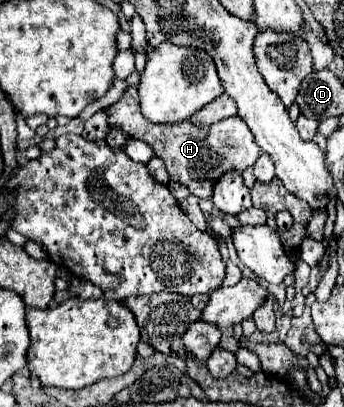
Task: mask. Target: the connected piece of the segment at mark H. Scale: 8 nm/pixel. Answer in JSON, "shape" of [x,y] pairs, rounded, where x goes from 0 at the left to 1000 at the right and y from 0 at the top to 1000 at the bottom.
{"shape":[[[375,214],[358,229],[358,238],[311,273],[317,273],[317,307],[340,307],[375,337],[433,351],[451,381],[480,396],[497,445],[532,450],[561,479],[584,489],[613,484],[619,445],[631,445],[642,425],[666,415],[689,415],[695,425],[706,425],[759,381],[759,361],[741,351],[735,327],[724,322],[712,297],[701,297],[701,287],[666,287],[654,297],[637,297],[631,307],[613,307],[608,317],[567,312],[549,297],[532,297],[526,307],[445,307],[439,297],[422,297],[422,287],[410,287],[404,273],[398,214]]]}

